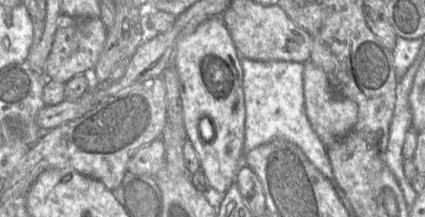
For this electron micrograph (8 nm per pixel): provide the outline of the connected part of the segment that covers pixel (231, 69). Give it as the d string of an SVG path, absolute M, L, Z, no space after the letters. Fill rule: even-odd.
M213 17L201 23L196 30L182 38L176 45L173 65L179 77L179 91L182 102L185 135L193 145L208 186L224 194L234 183L236 173L242 164L245 102L243 92L243 70L239 52L222 17ZM203 117L209 117L214 125L214 137L205 141L199 132L199 122Z

